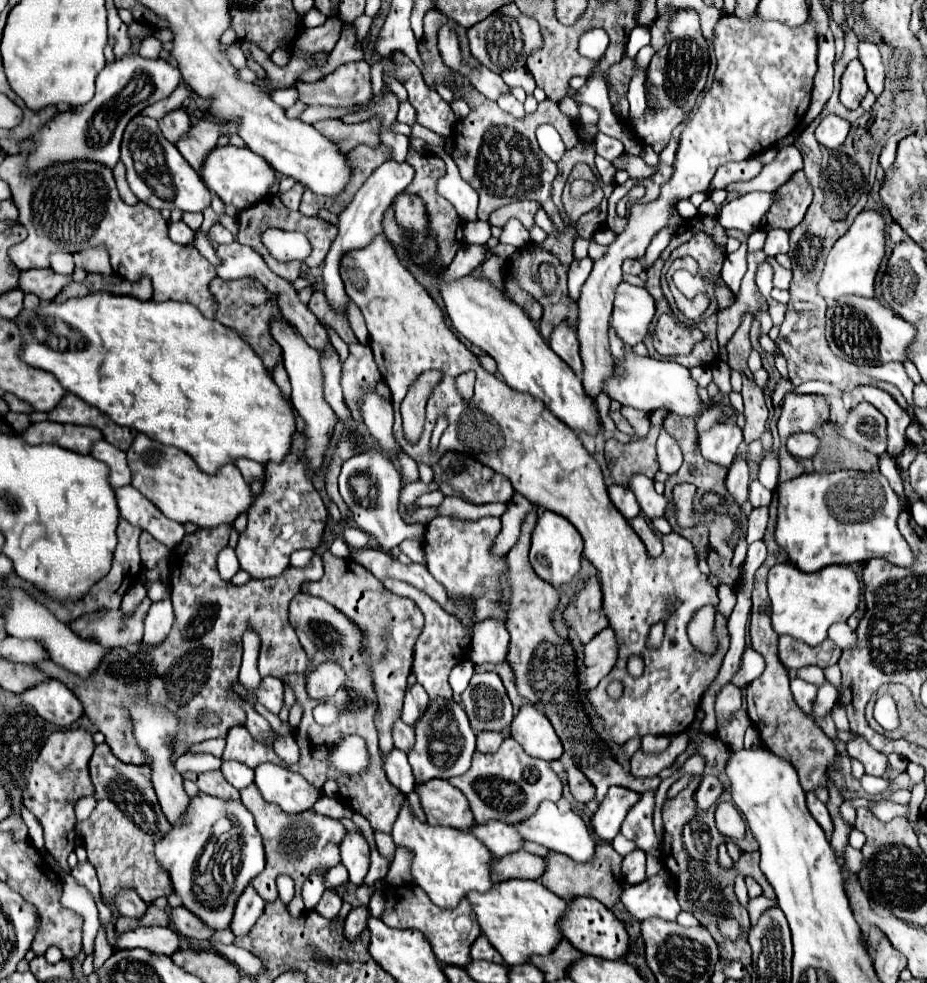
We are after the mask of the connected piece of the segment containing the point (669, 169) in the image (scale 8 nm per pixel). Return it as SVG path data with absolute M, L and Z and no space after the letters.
M663 166L657 174L653 174L653 176L645 178L645 180L641 180L643 186L647 188L647 192L645 192L645 202L651 202L651 200L655 200L655 198L659 196L661 184L667 182L667 178L669 178L671 174L673 174L673 166Z

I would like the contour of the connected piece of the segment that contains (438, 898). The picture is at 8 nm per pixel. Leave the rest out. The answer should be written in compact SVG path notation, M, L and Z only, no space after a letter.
M403 804L399 818L393 824L391 838L397 846L401 846L413 854L413 860L411 860L413 882L427 892L429 900L435 906L441 906L441 908L457 906L459 900L463 896L467 896L467 892L471 892L471 890L485 892L493 886L491 866L493 866L495 856L489 854L489 850L485 846L481 846L481 842L467 830L429 826L429 824L417 820L409 812L409 806Z

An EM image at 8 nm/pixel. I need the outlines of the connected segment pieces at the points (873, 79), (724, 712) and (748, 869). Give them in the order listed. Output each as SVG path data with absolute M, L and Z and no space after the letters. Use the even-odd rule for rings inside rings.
M861 40L859 42L859 60L865 68L865 78L869 84L869 90L879 96L883 92L883 82L885 82L885 66L883 66L883 58L881 52L877 48L877 44Z
M727 684L715 698L715 714L719 724L727 724L731 714L741 708L741 690L733 684Z
M693 780L691 786L683 788L673 800L667 800L663 804L663 824L665 824L665 838L663 838L663 856L665 856L665 864L667 864L667 870L673 874L675 878L675 886L677 886L677 898L679 898L679 904L685 912L691 912L713 936L713 940L717 942L719 946L719 952L721 956L725 958L735 958L739 962L743 962L745 966L751 964L751 950L749 950L749 944L745 942L745 930L749 930L749 914L747 910L739 904L737 896L735 896L735 890L733 890L733 884L735 884L735 878L737 876L751 876L755 878L761 888L763 888L763 894L767 898L775 898L775 892L771 888L771 884L765 880L763 872L759 870L759 852L753 852L759 848L757 840L753 838L751 832L745 834L745 838L741 840L735 840L737 846L743 850L739 862L733 864L733 868L725 870L717 864L717 846L721 842L725 842L725 836L717 830L715 826L715 818L713 818L713 812L711 808L707 812L699 812L693 804L693 788L699 780ZM721 914L729 914L731 918L737 918L739 926L741 926L741 938L737 940L729 940L721 934L719 926L717 926L717 918L721 918Z

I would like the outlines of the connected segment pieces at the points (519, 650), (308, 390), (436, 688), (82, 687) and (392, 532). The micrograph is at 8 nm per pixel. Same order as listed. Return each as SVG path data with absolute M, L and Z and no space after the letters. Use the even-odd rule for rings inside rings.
M533 506L533 510L525 516L521 524L521 534L517 544L507 552L507 584L511 586L509 594L509 608L507 608L507 630L511 634L509 642L509 664L517 676L517 690L521 696L525 696L529 702L539 702L545 716L551 720L557 736L563 742L565 754L573 760L573 764L589 778L589 782L595 786L595 800L601 802L609 790L609 786L625 786L639 794L645 794L649 790L657 790L661 778L633 778L627 774L609 754L609 748L599 740L599 736L593 732L591 724L585 718L585 710L577 698L577 680L575 680L575 654L569 640L563 640L555 634L551 628L551 614L559 602L559 594L553 586L547 582L541 582L533 574L533 568L529 566L529 544L531 544L531 530L537 522L539 506Z
M275 320L273 326L271 326L271 334L279 342L279 346L283 348L285 370L289 372L291 386L293 386L293 394L291 394L293 406L297 408L299 416L307 424L307 430L305 430L307 450L305 450L305 454L307 454L309 466L313 470L319 470L321 464L323 464L325 450L327 450L327 446L331 442L331 436L333 436L333 430L335 430L335 414L333 414L331 406L325 402L325 398L323 398L323 386L321 386L323 384L323 378L321 378L321 368L319 368L321 354L317 354L317 350L311 348L303 340L303 336L297 332L297 328L293 328L287 320Z
M383 578L381 582L393 594L411 598L419 606L419 610L423 612L423 616L425 616L425 626L423 626L421 636L417 638L417 644L415 644L415 660L413 660L413 670L417 674L417 682L427 690L427 694L431 698L437 698L437 696L451 698L453 692L451 692L451 686L447 682L449 670L455 664L459 664L461 658L467 656L467 650L469 650L469 644L471 644L471 638L467 636L463 624L455 616L447 614L429 594L417 590L415 586L409 586L407 582L401 582L401 580L395 580L395 578Z
M215 526L213 530L197 530L193 534L185 534L181 544L171 550L169 570L171 570L171 600L175 610L175 624L171 634L161 646L133 644L127 648L113 648L97 674L89 680L81 680L79 676L59 668L53 662L39 662L39 668L49 678L63 682L83 704L89 720L105 734L105 742L111 752L125 764L145 764L141 750L137 748L131 724L127 720L125 710L121 710L121 698L125 696L147 696L151 702L167 706L177 712L179 718L195 720L195 714L201 714L203 708L209 708L219 716L219 722L211 728L195 722L191 728L181 730L175 742L173 760L187 752L193 744L203 742L207 738L227 736L229 726L245 724L245 712L239 704L227 700L227 690L237 680L241 666L241 634L247 628L257 630L261 636L261 652L259 652L259 674L281 678L283 674L305 674L305 688L309 698L323 700L331 698L339 688L347 686L345 670L333 662L321 662L317 666L311 664L303 646L299 644L295 630L287 620L287 608L295 594L301 592L301 584L305 580L319 580L323 576L321 556L315 554L305 568L285 568L281 576L267 580L249 580L245 586L233 586L225 582L217 572L217 554L229 542L229 526ZM183 696L193 696L183 704Z
M397 445L400 471L389 462L389 458L385 454L381 454L379 450L369 450L363 454L357 454L353 458L349 458L339 474L339 492L345 500L345 504L349 506L355 524L365 530L367 534L371 534L381 550L391 552L397 544L401 544L405 538L413 538L413 540L423 540L425 534L425 526L421 524L405 524L405 520L399 514L399 490L401 484L406 485L416 482L420 479L419 470L416 462L409 457L402 448Z

